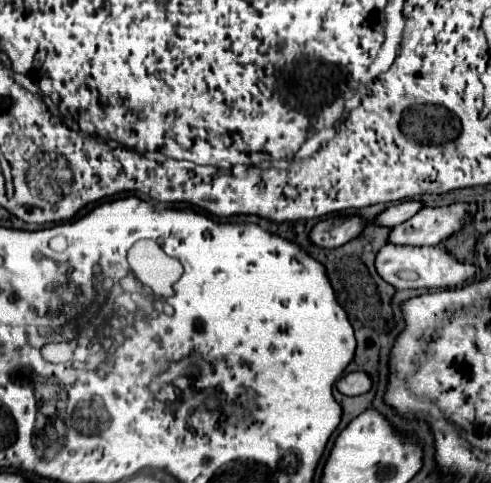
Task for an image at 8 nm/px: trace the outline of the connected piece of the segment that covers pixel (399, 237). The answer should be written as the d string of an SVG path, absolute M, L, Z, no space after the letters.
M451 204L443 208L421 208L413 218L395 226L387 244L437 246L471 220L473 204Z

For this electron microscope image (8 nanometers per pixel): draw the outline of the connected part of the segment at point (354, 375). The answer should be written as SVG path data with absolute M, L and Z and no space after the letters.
M351 372L343 376L337 384L337 390L345 396L359 396L371 388L371 378L365 372Z

